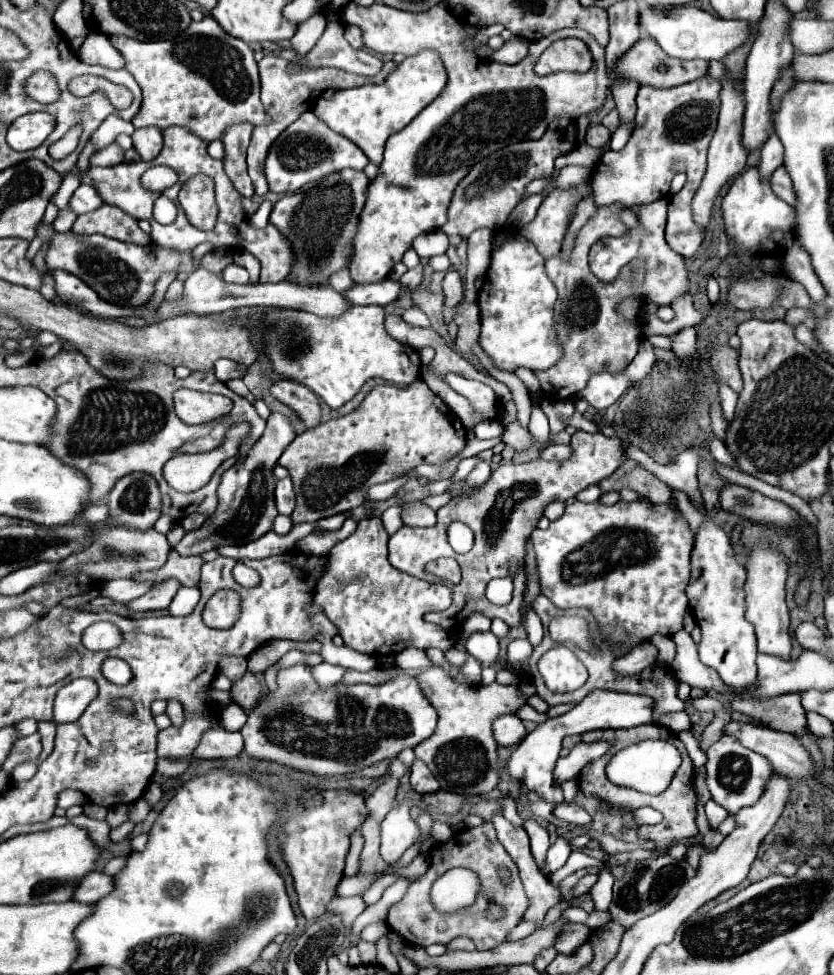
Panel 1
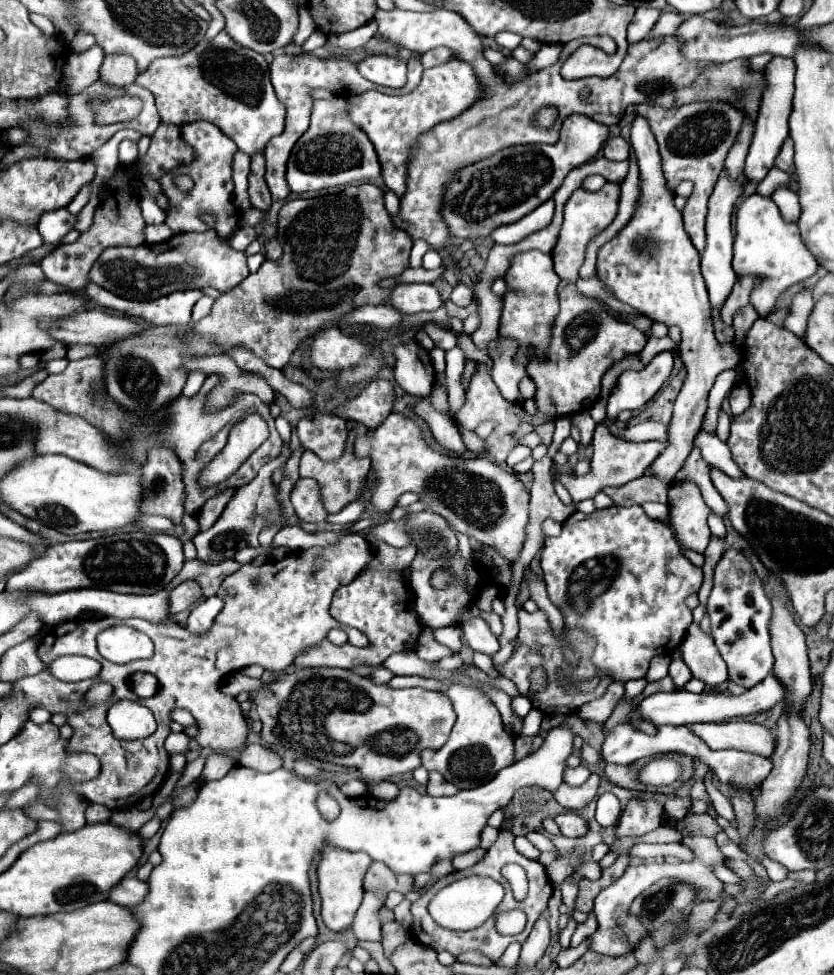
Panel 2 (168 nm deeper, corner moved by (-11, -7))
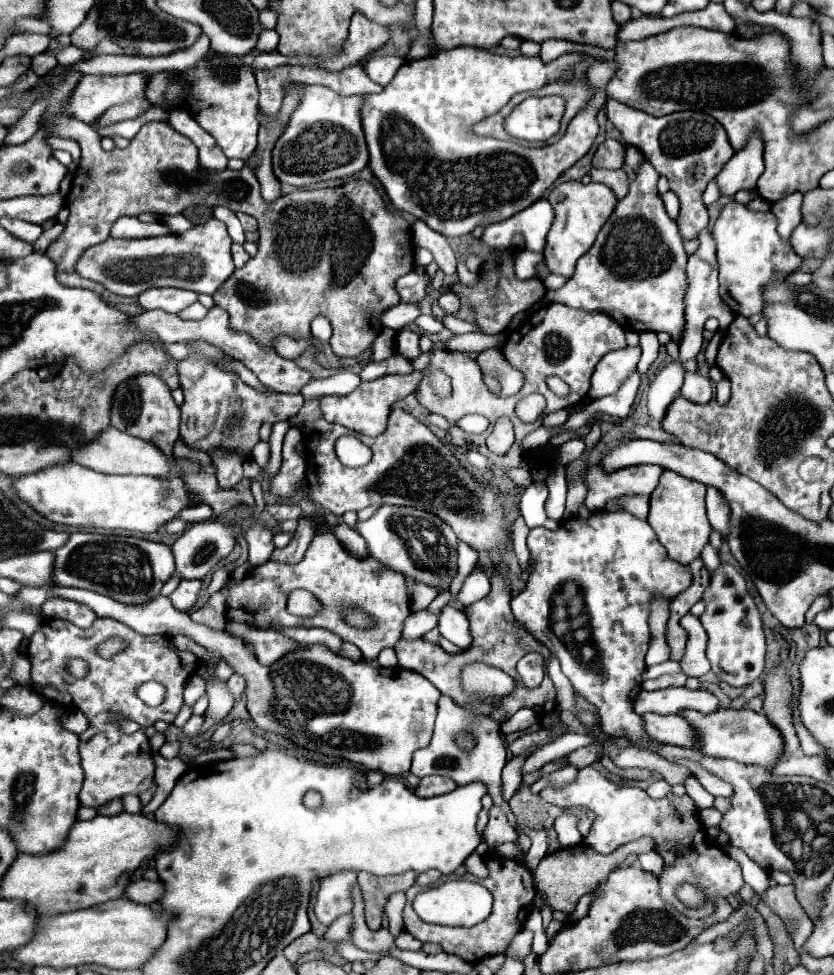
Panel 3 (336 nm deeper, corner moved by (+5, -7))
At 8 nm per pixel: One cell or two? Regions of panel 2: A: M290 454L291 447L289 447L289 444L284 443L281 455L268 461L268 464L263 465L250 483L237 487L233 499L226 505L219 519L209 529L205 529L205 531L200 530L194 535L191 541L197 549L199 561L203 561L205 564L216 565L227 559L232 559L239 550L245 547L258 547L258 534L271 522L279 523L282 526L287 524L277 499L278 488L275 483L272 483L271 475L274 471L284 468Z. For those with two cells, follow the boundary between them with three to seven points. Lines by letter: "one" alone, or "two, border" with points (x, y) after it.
A: one

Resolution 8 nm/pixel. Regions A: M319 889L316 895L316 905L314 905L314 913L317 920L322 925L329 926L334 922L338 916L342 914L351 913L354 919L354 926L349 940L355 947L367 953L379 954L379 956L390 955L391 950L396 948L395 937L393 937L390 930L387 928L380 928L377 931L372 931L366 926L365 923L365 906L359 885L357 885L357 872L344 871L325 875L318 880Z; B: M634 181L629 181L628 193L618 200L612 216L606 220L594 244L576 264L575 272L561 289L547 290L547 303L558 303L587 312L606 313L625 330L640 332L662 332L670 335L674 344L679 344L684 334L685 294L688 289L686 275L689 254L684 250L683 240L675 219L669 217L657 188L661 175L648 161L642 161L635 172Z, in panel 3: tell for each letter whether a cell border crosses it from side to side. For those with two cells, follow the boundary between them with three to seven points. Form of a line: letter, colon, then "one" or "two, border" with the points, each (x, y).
A: two, border (356, 884), (351, 890), (351, 912)
B: one

